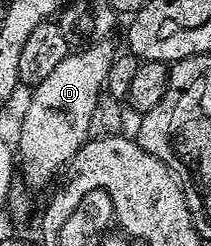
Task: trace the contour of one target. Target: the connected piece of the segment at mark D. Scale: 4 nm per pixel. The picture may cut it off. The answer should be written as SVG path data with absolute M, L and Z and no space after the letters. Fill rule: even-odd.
M99 42L83 47L81 50L71 51L52 69L52 74L44 78L44 82L33 85L30 101L26 104L26 113L22 116L22 125L18 128L18 144L16 142L16 156L20 161L20 172L26 175L28 183L34 186L42 186L54 175L61 173L69 165L70 161L89 137L89 123L92 110L104 95L106 79L110 64L114 61L115 49L109 48L109 43Z

